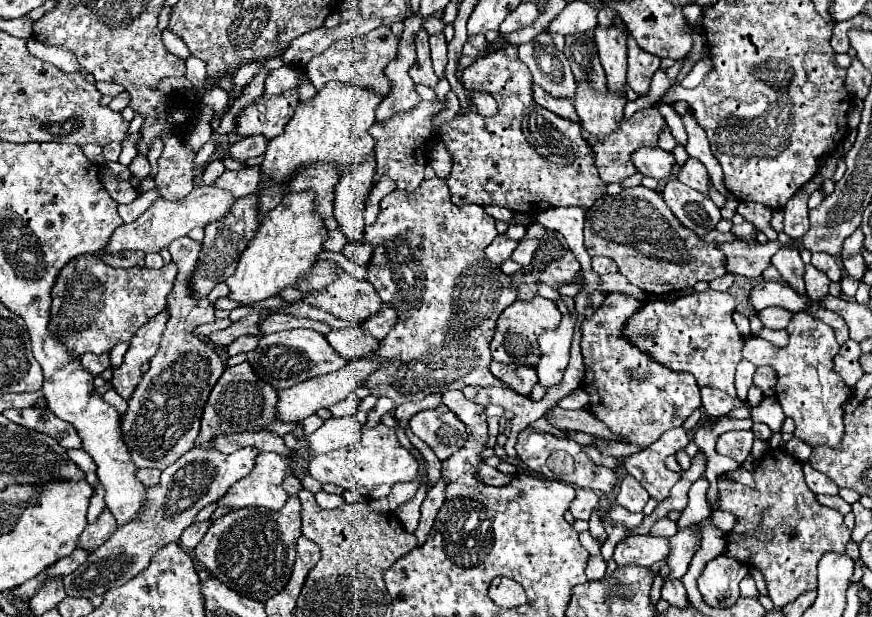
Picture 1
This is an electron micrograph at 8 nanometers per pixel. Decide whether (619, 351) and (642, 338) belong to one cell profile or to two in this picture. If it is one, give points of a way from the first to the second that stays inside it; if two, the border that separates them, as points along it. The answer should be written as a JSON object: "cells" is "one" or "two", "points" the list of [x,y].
{"cells":"two","points":[[636,312],[623,324],[621,337],[624,341],[628,342],[628,345],[639,349],[640,353],[645,353],[656,363]]}

